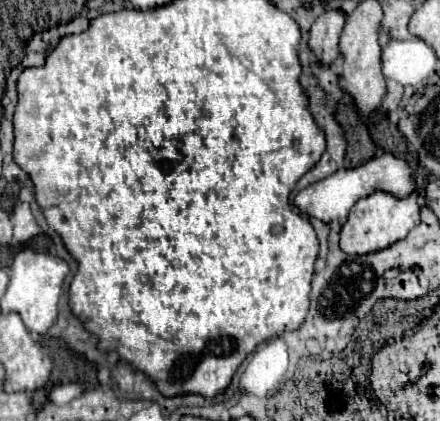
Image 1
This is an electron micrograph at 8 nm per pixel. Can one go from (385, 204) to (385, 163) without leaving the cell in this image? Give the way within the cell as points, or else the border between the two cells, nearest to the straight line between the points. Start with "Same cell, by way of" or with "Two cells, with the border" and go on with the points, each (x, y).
Two cells, with the border (358, 202), (358, 200), (371, 196), (377, 191), (387, 192), (394, 196), (394, 198), (399, 199), (407, 198), (413, 193)

